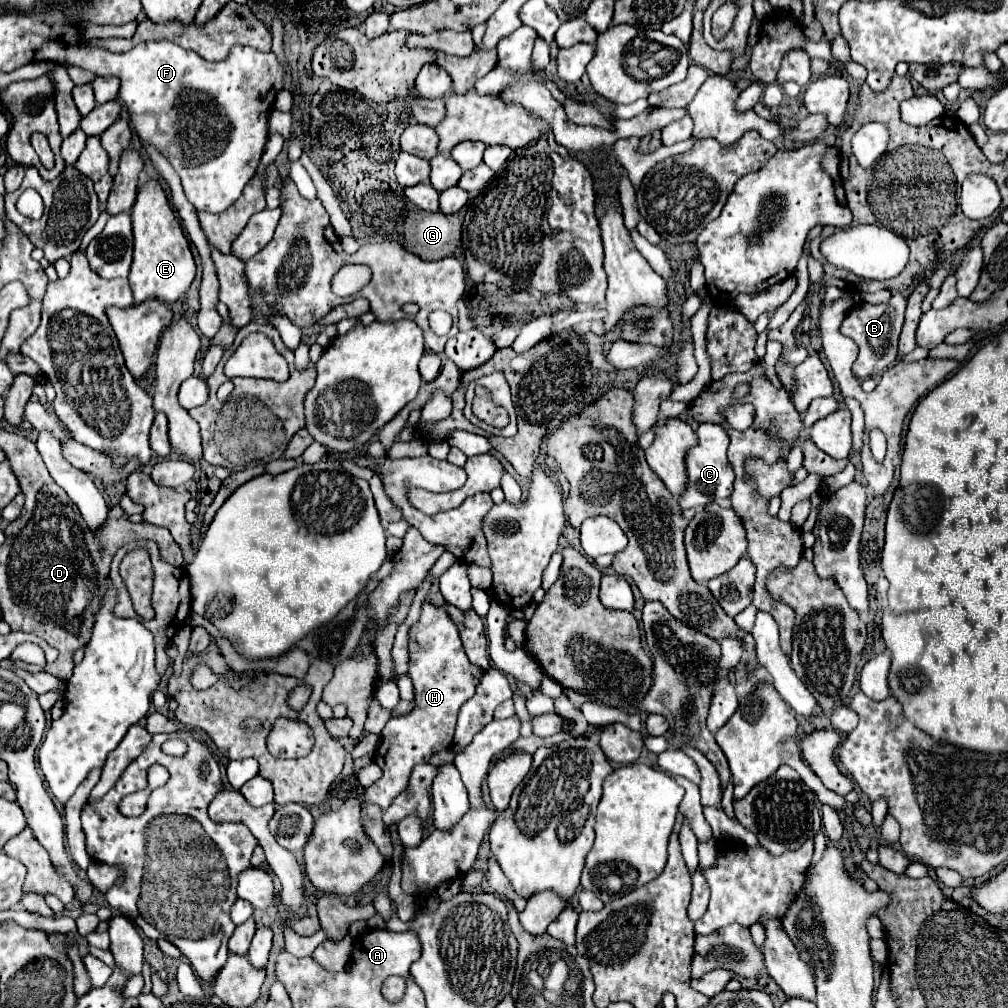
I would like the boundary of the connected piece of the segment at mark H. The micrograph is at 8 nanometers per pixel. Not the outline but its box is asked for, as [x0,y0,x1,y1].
[366,602,484,810]

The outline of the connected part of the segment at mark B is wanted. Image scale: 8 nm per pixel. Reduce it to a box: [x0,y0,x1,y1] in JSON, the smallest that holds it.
[840,292,906,380]

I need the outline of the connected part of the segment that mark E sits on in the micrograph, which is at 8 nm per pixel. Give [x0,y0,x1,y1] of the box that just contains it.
[128,180,196,304]

